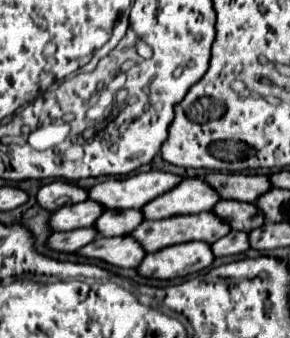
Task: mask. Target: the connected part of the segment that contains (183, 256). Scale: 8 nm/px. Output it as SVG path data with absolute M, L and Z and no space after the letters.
M186 242L184 246L168 246L156 254L148 254L138 266L144 278L172 280L196 274L214 262L214 254L206 242Z

